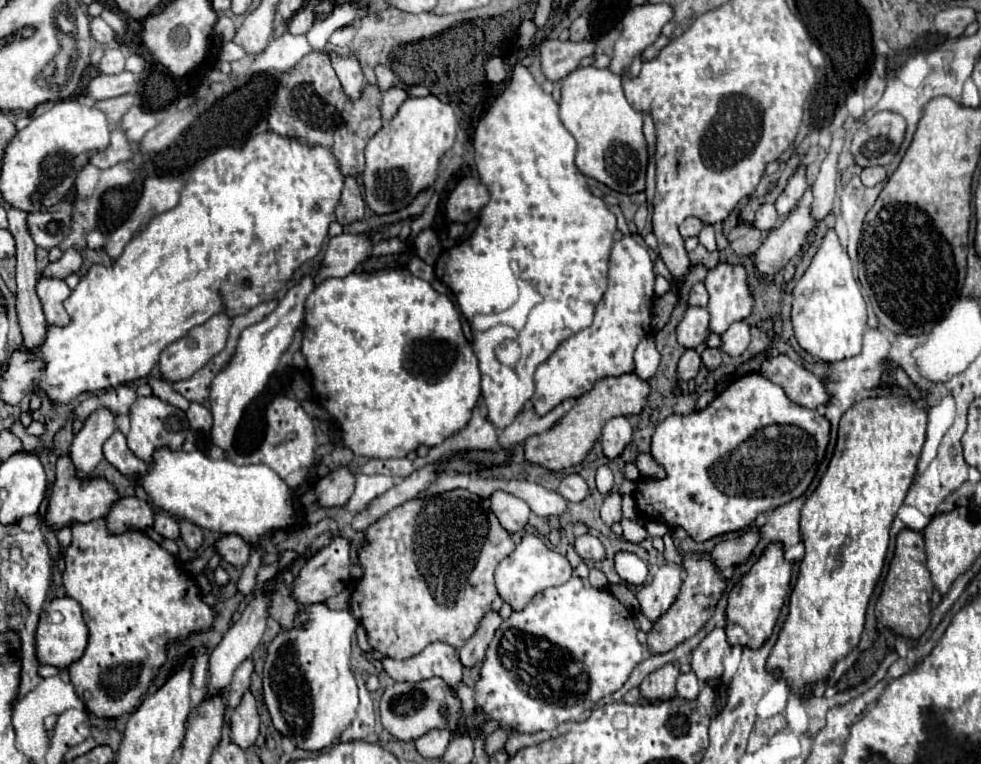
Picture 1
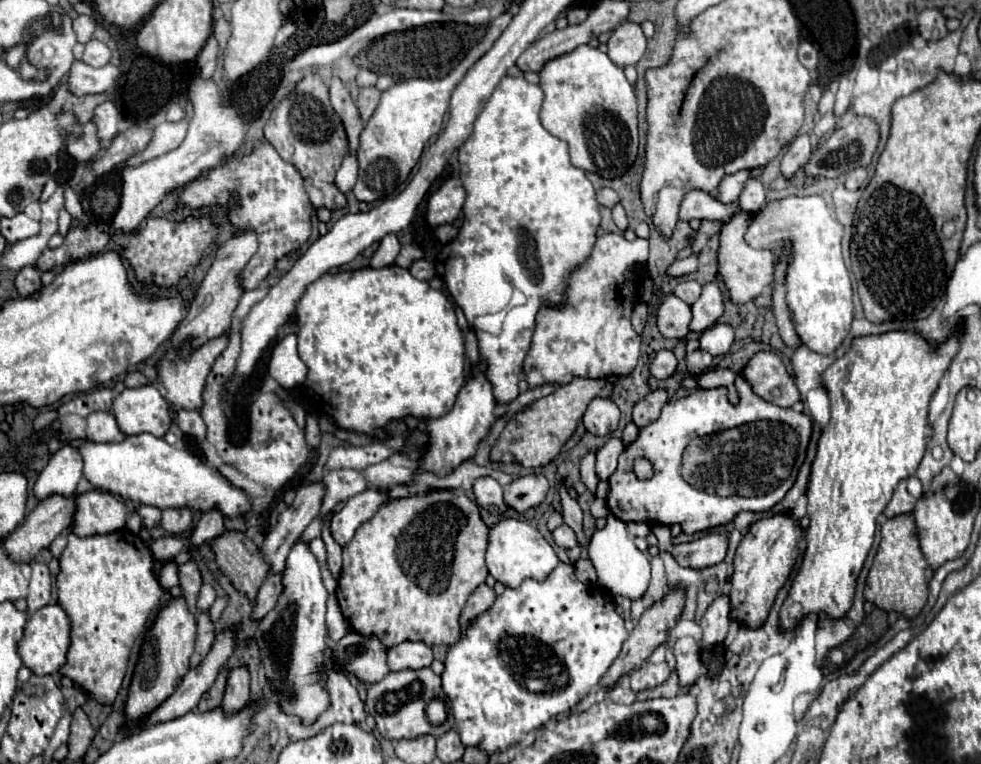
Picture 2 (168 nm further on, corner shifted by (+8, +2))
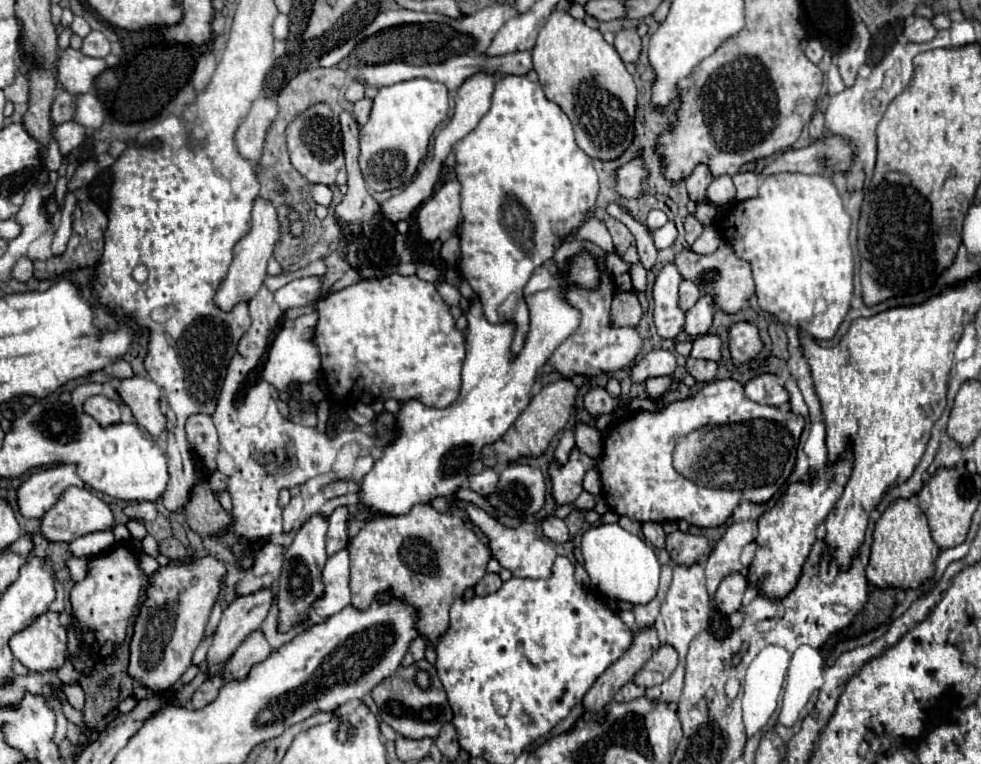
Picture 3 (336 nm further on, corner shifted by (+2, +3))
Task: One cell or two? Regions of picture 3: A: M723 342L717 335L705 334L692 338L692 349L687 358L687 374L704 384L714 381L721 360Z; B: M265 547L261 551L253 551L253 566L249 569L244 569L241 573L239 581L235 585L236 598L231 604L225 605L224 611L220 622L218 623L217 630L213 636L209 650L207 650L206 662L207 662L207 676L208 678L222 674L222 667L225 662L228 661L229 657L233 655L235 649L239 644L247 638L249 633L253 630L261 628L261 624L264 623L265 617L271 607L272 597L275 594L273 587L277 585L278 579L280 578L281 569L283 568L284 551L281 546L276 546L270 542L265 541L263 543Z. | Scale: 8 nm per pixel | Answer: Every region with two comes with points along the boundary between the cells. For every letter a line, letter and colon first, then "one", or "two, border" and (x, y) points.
A: two, border (689, 358), (704, 358), (717, 362)
B: two, border (272, 588), (261, 588), (251, 594), (236, 596)

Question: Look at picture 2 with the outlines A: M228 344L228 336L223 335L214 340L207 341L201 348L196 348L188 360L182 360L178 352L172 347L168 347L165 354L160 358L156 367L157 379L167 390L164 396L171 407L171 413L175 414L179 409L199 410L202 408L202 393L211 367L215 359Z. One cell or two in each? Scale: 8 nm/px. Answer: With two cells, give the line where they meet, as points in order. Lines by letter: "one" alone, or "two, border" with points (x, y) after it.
A: one

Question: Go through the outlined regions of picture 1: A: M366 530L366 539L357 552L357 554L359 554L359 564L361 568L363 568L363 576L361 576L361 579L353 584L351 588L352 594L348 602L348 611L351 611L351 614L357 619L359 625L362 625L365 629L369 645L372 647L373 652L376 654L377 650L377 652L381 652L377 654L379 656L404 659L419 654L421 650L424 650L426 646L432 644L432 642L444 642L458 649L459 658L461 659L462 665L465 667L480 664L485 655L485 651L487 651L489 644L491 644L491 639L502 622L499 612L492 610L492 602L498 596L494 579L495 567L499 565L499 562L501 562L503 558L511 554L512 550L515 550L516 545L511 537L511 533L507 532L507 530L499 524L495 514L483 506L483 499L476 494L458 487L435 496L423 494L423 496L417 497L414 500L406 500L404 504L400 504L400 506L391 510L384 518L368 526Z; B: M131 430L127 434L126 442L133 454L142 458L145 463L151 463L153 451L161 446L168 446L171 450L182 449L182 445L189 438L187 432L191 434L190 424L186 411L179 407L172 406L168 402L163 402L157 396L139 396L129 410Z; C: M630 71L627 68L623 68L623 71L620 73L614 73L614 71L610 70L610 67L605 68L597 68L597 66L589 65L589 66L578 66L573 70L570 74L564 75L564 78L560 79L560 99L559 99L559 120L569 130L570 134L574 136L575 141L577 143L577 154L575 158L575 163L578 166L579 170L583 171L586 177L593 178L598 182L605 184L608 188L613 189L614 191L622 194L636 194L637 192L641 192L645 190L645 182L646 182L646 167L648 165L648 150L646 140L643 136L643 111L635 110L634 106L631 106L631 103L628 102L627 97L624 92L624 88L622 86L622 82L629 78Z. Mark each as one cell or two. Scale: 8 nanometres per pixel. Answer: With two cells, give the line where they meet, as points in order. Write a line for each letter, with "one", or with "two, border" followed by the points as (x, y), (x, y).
A: two, border (491, 609), (478, 620), (474, 632), (459, 649)
B: one
C: one

